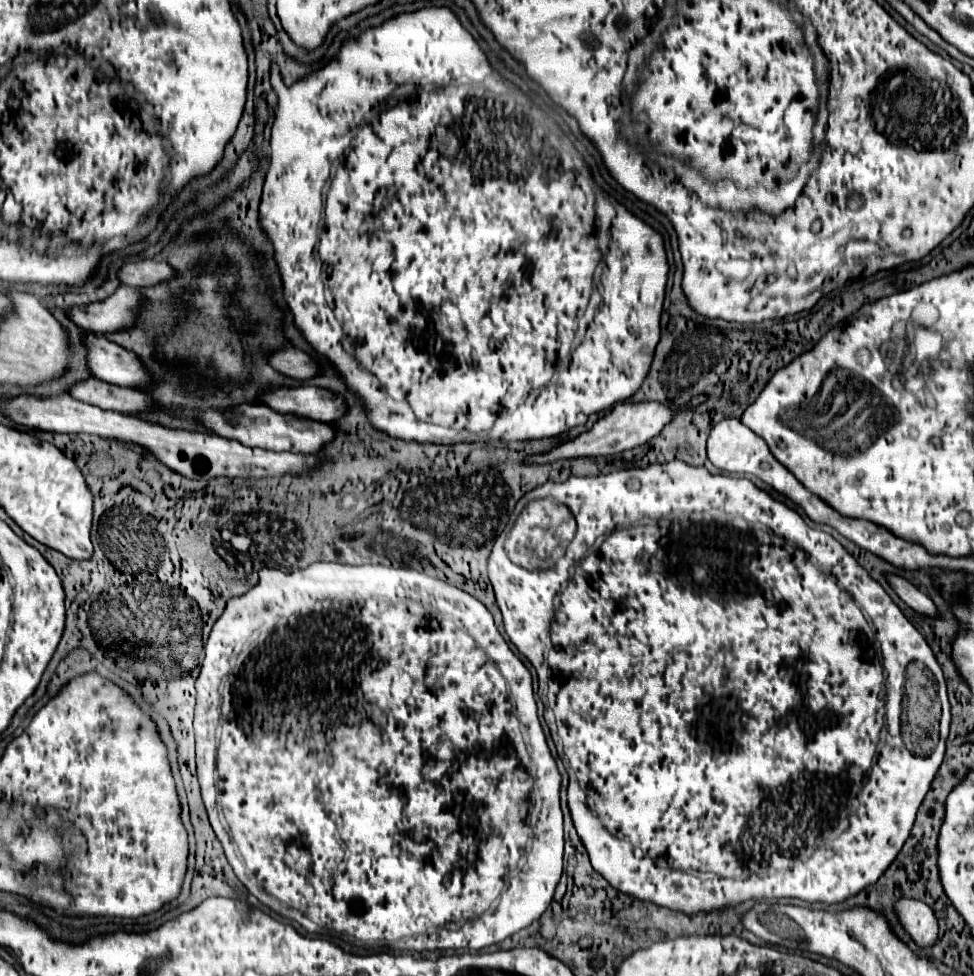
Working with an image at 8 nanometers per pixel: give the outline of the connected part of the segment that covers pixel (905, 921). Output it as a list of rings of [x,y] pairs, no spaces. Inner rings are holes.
[[[898,898],[894,914],[918,948],[928,948],[938,938],[938,920],[928,904],[914,898]]]

